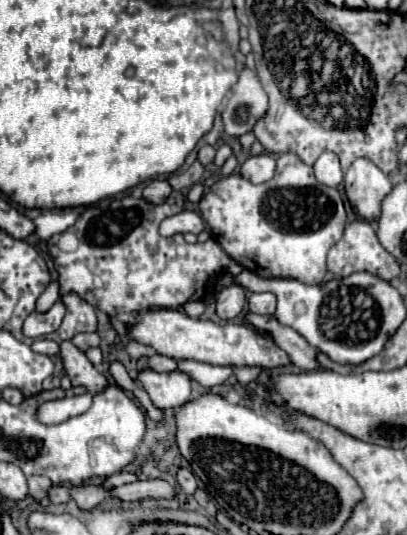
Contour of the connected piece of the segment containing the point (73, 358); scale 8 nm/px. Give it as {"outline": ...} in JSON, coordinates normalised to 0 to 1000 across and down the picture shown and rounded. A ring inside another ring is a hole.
{"outline":[[[170,636],[145,643],[150,658],[150,673],[155,673],[155,688],[165,695],[165,703],[174,707],[179,721],[209,721],[219,729],[219,736],[243,736],[258,721],[263,721],[263,707],[233,692],[233,684],[214,673],[214,665],[184,650]]]}

